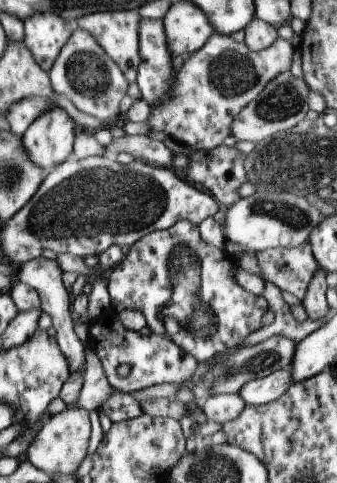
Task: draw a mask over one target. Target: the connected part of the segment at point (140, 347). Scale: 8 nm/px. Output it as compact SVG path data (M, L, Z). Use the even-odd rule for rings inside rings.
M113 309L103 313L89 322L90 338L88 347L93 348L98 355L110 386L115 391L135 393L155 387L156 385L183 385L189 383L198 366L198 361L187 355L170 337L157 334L140 334L135 330L128 330L120 322L120 318ZM121 364L129 366L127 378L117 374Z

